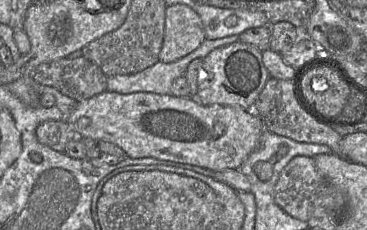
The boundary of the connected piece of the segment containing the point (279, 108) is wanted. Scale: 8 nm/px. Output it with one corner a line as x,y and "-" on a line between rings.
270,77
253,105
253,111
261,118
265,130
301,143
323,144
328,146
332,153
341,155
342,136
332,126
318,122
310,116
292,80

